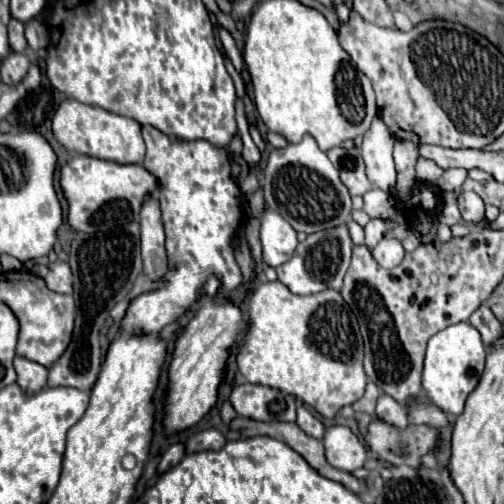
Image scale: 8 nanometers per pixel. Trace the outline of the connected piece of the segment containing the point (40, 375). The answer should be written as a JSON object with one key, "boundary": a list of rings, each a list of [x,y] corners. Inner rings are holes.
{"boundary":[[[15,357],[15,371],[17,371],[17,385],[23,389],[25,395],[35,395],[47,385],[47,369],[39,363]]]}

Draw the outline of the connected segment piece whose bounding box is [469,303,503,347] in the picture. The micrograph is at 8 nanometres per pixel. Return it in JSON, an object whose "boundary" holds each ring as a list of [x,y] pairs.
{"boundary":[[[485,303],[469,317],[469,323],[481,333],[481,339],[487,347],[503,333],[501,323],[495,319],[495,315],[491,313],[491,309]]]}

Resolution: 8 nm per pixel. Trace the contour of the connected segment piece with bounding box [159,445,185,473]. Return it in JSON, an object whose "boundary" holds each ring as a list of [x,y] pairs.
{"boundary":[[[173,445],[171,449],[167,449],[167,453],[163,455],[163,459],[159,463],[159,473],[173,469],[183,459],[183,455],[185,455],[183,453],[183,445]]]}

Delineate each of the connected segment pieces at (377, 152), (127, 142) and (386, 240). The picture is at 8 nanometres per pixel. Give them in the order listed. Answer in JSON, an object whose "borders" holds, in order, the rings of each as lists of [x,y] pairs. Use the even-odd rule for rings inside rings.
{"borders":[[[[375,117],[369,131],[363,135],[361,153],[367,165],[367,177],[383,191],[389,191],[395,185],[393,145],[395,137],[383,127],[383,121]]],[[[65,99],[55,111],[53,133],[67,151],[77,155],[89,155],[115,163],[137,163],[137,165],[141,165],[145,159],[145,141],[141,135],[141,125],[135,119],[115,115],[101,107],[79,103],[75,99]]],[[[385,235],[373,249],[373,255],[379,259],[383,267],[397,267],[405,257],[405,247],[397,237]]]]}

